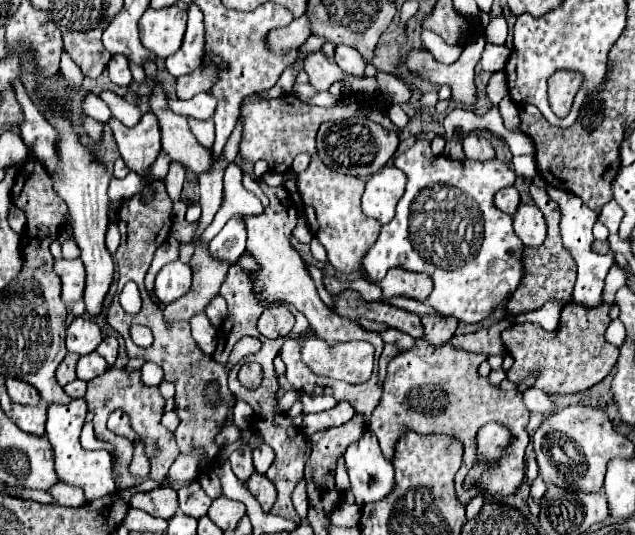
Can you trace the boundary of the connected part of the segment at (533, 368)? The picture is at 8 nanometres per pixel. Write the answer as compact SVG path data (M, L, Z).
M570 302L562 308L562 320L558 332L544 332L534 324L514 324L502 332L502 342L514 358L514 366L506 372L506 378L514 384L524 382L528 376L536 376L534 388L546 394L576 394L592 388L604 380L618 360L618 348L608 344L604 332L610 324L612 304L598 308L586 308Z

